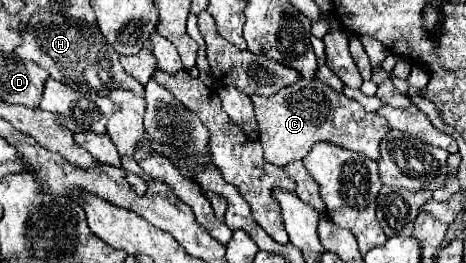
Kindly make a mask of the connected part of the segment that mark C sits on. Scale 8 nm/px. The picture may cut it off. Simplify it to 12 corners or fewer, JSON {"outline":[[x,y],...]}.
{"outline":[[318,78],[250,96],[264,160],[330,142],[378,160],[390,126]]}

